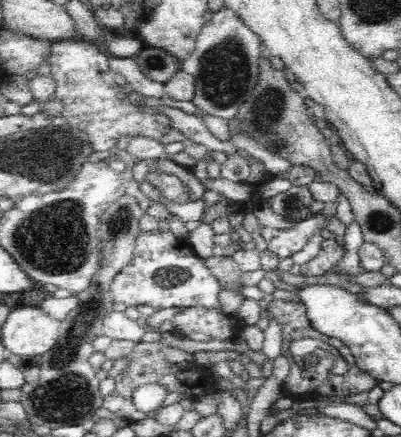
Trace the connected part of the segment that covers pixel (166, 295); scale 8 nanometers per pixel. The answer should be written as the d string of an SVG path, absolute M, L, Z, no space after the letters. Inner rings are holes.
M170 230L141 232L136 239L133 257L113 277L110 292L113 302L126 306L149 304L156 311L172 306L220 309L218 292L223 288L213 273L204 270L203 260L196 255L192 245L175 236Z

